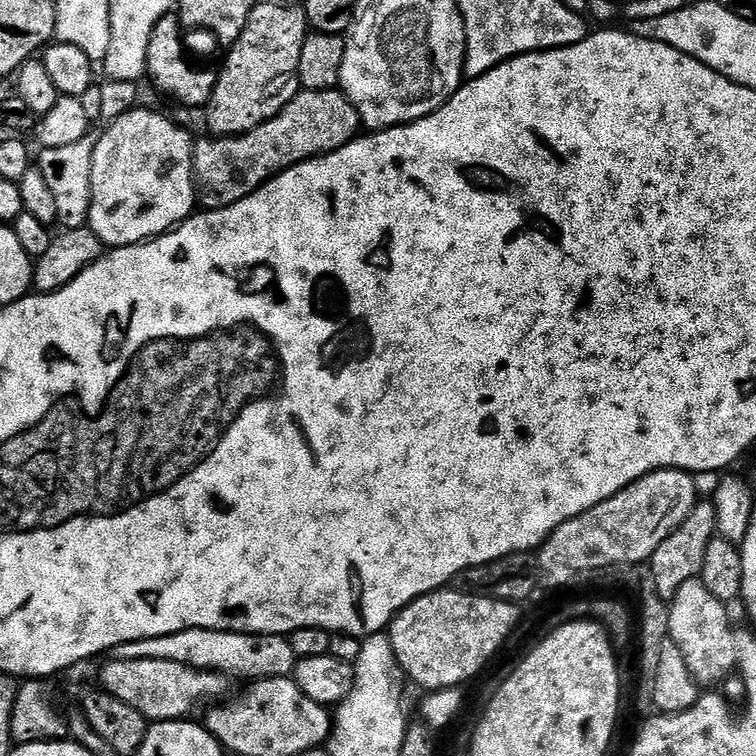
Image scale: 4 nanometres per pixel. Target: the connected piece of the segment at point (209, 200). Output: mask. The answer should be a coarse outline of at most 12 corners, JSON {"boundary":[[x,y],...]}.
{"boundary":[[343,91],[297,92],[240,136],[192,150],[196,195],[225,208],[361,131]]}

